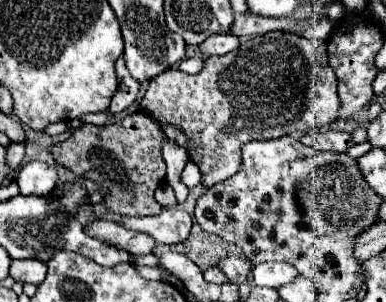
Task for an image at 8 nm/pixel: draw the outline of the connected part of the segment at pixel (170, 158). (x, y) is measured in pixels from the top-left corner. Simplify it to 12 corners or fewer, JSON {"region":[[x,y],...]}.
{"region":[[169,139],[163,143],[167,183],[175,189],[177,203],[187,199],[179,173],[187,151]]}

